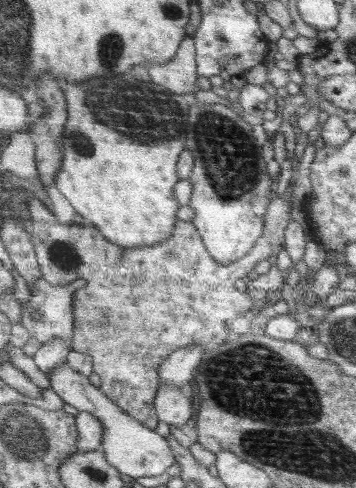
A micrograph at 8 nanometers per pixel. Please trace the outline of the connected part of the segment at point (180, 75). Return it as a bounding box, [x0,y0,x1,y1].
[146,36,198,96]

